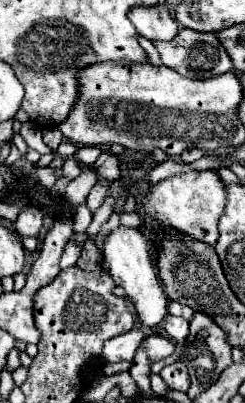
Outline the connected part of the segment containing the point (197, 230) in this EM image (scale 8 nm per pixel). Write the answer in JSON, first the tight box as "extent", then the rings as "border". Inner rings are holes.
{"extent":[142,170,226,246],"border":[[[204,170],[204,172],[184,172],[170,176],[166,180],[160,180],[156,184],[150,184],[144,192],[144,202],[142,210],[164,224],[168,230],[176,230],[180,234],[186,234],[194,240],[206,242],[210,246],[216,244],[218,240],[218,220],[224,212],[226,206],[226,196],[224,196],[224,182],[214,170]]]}

